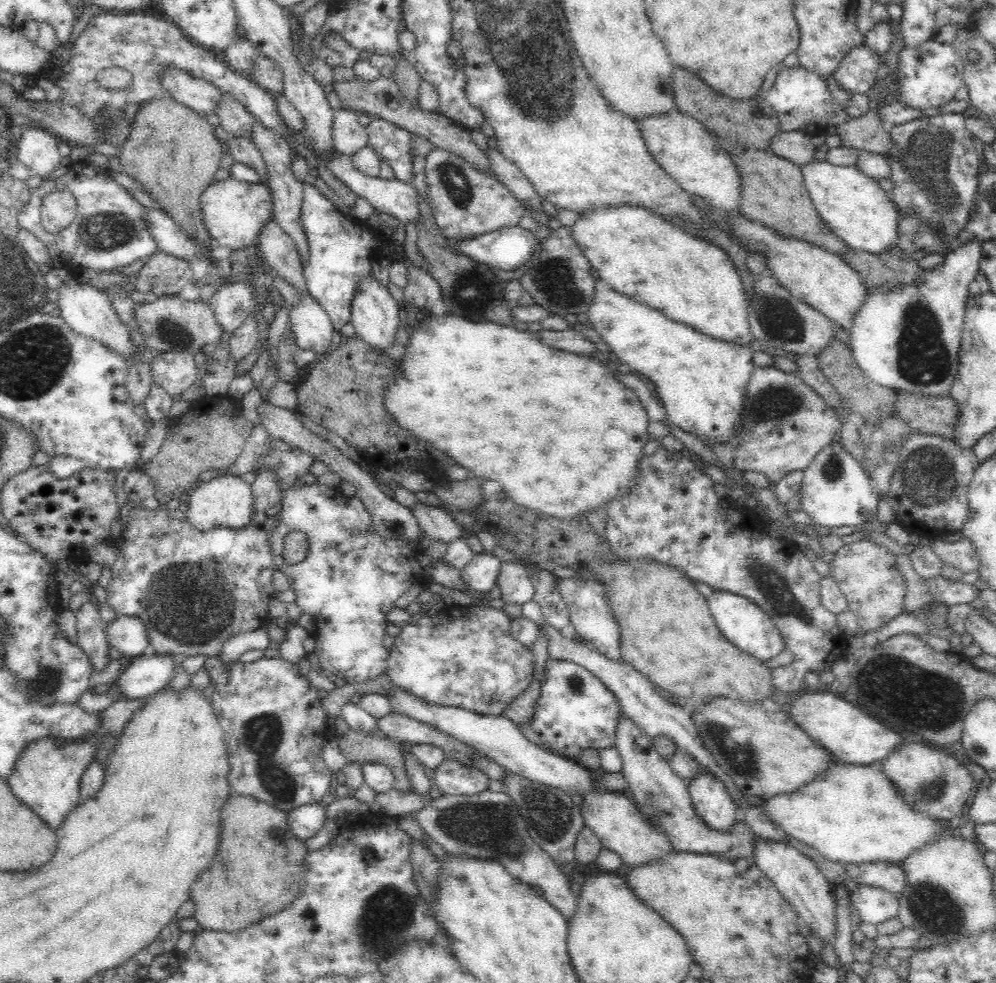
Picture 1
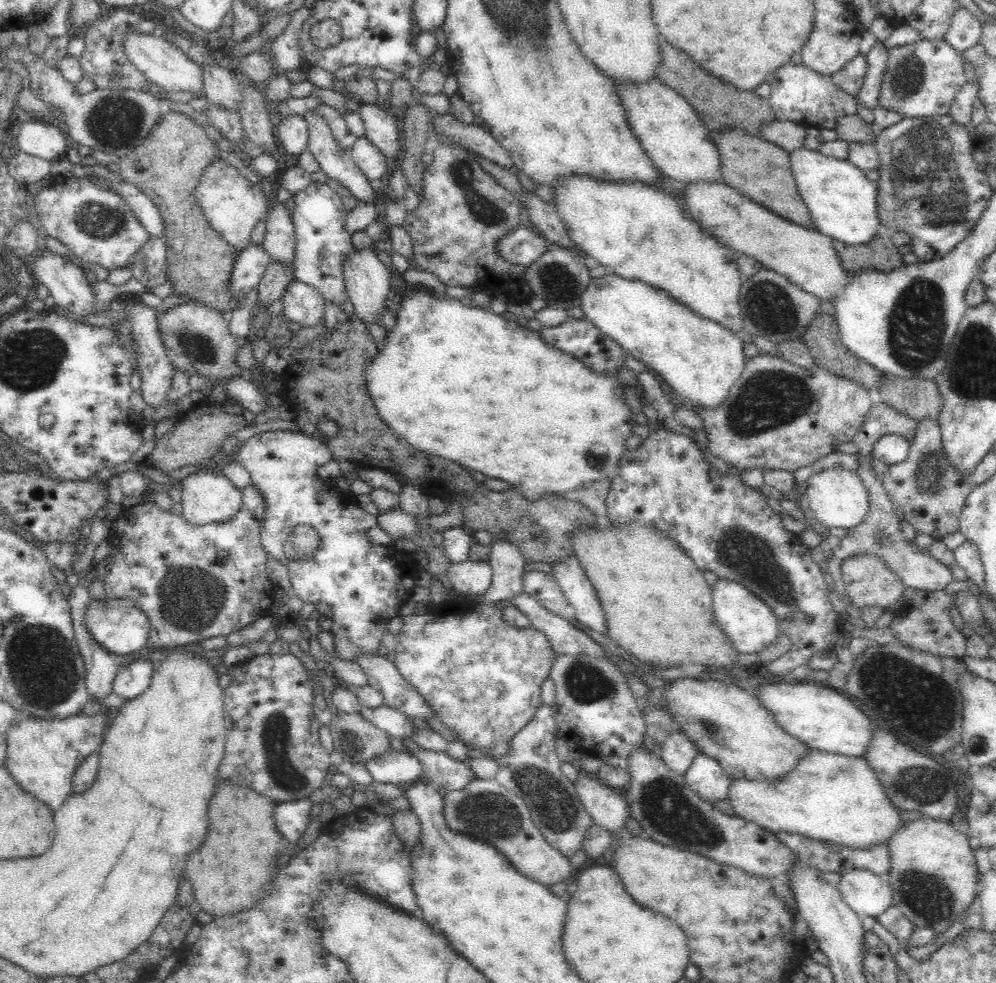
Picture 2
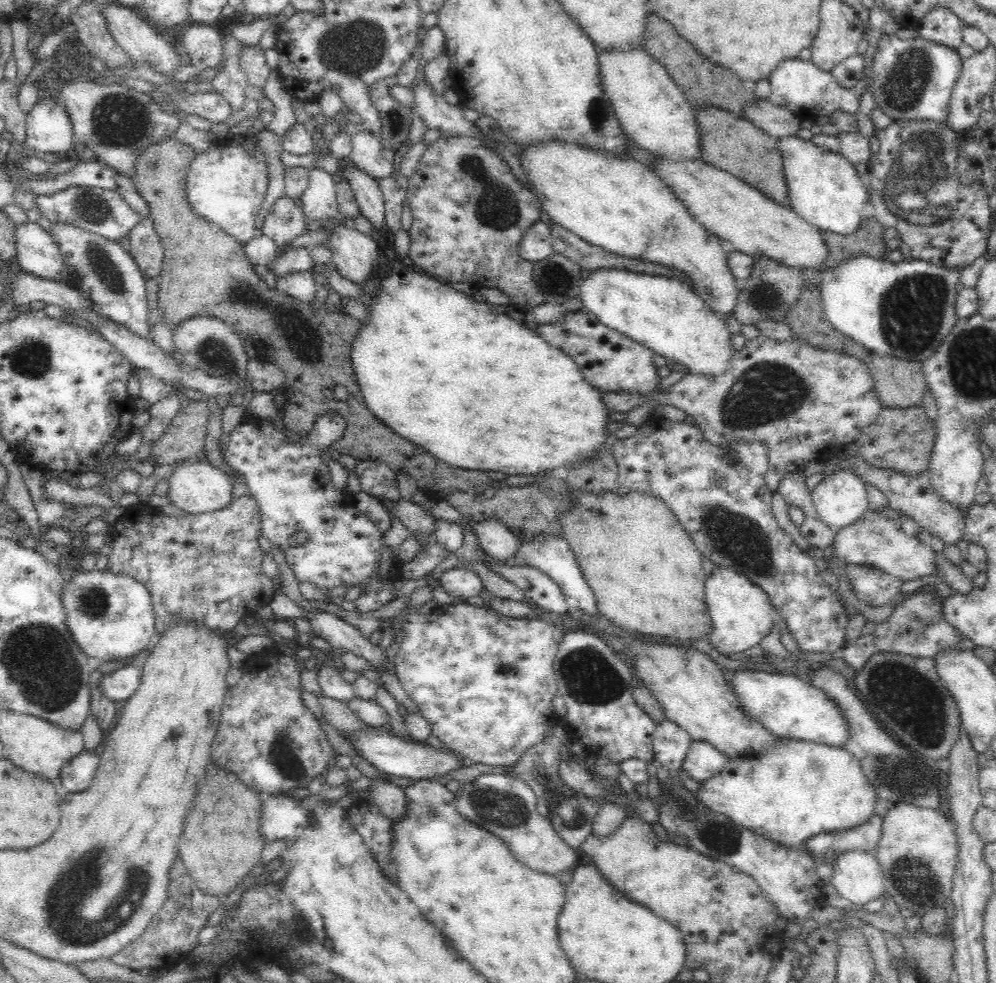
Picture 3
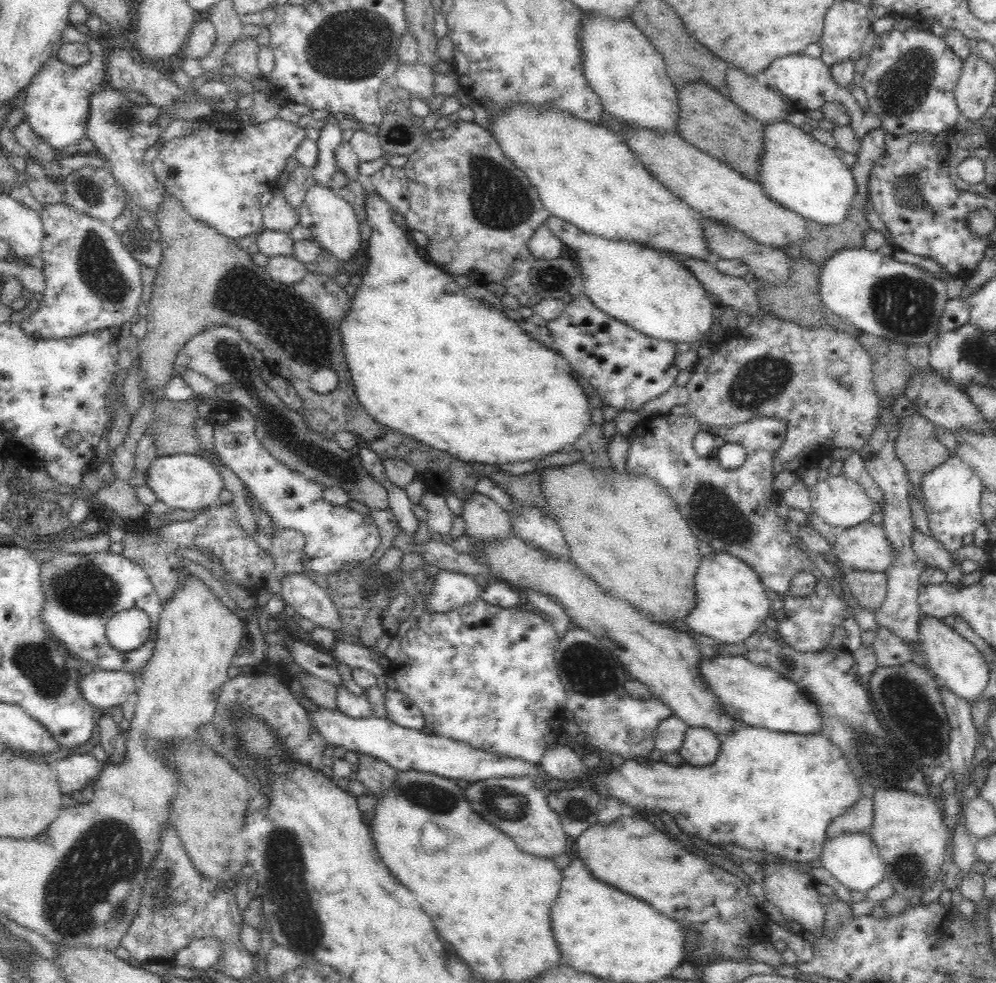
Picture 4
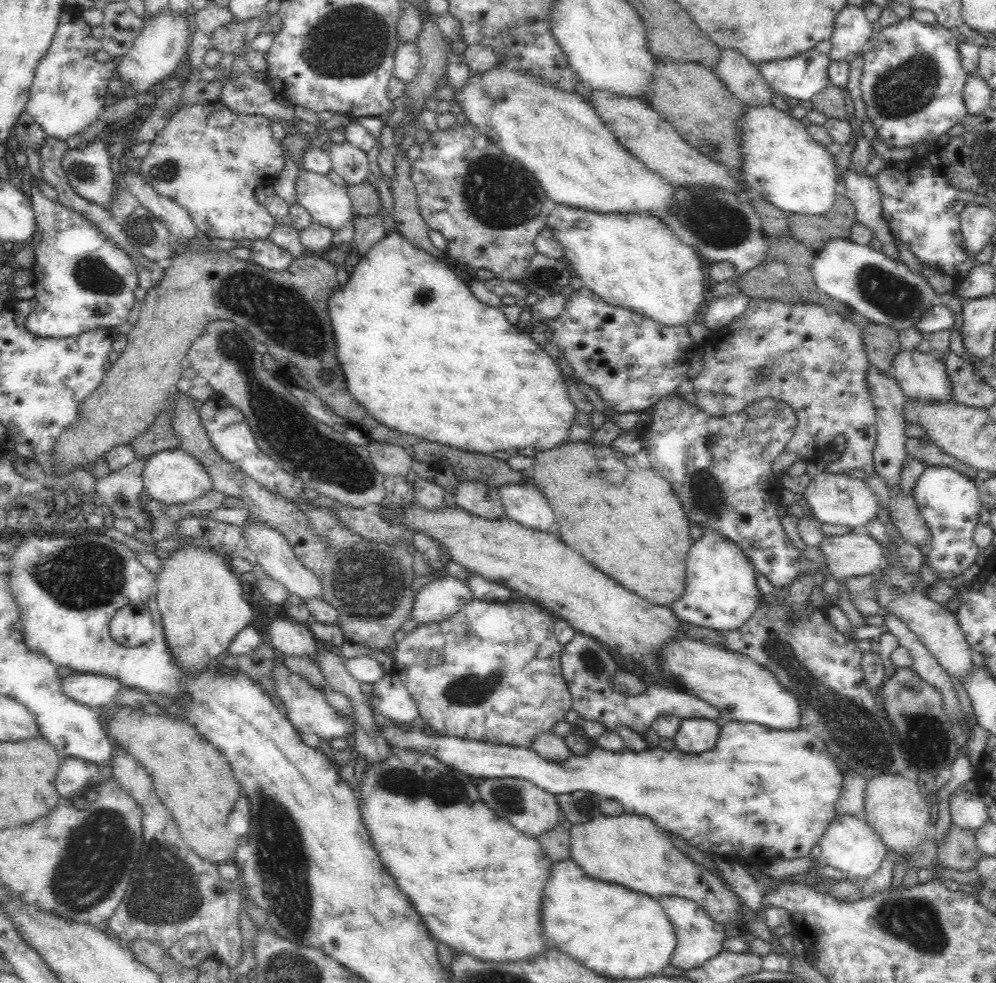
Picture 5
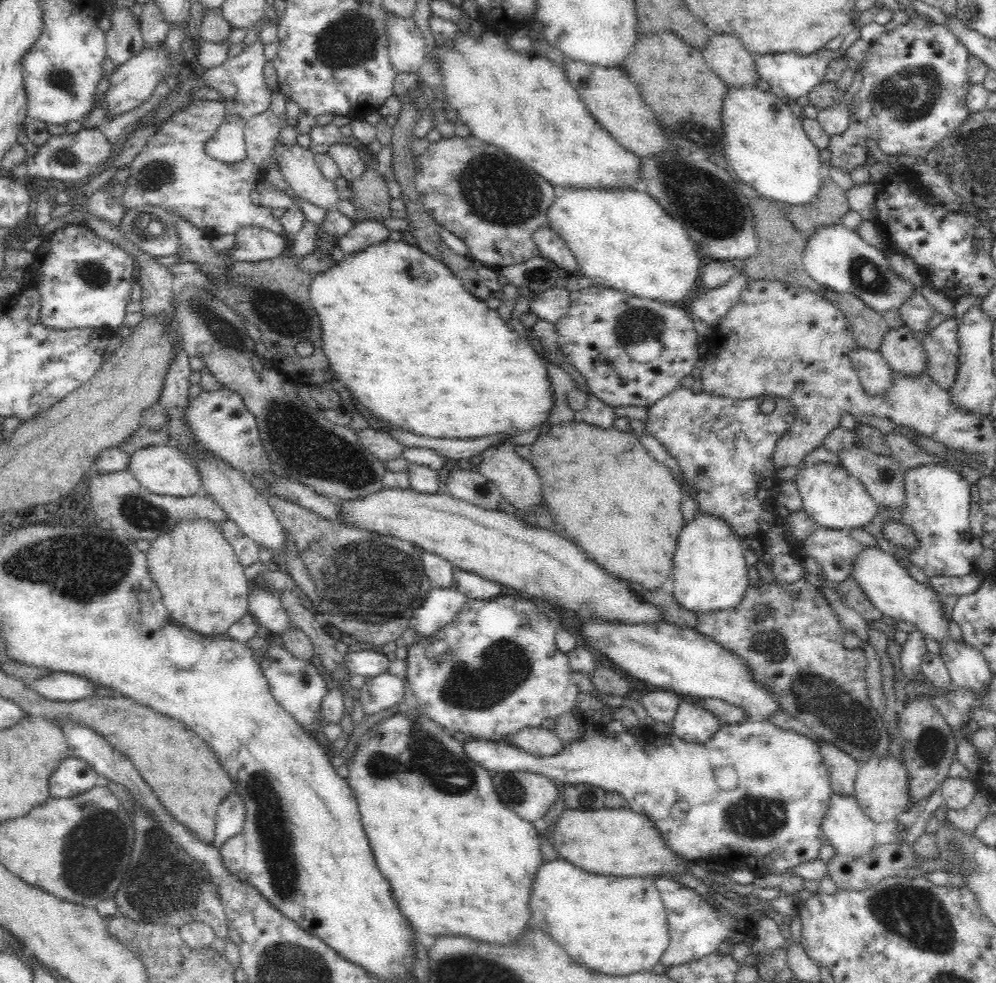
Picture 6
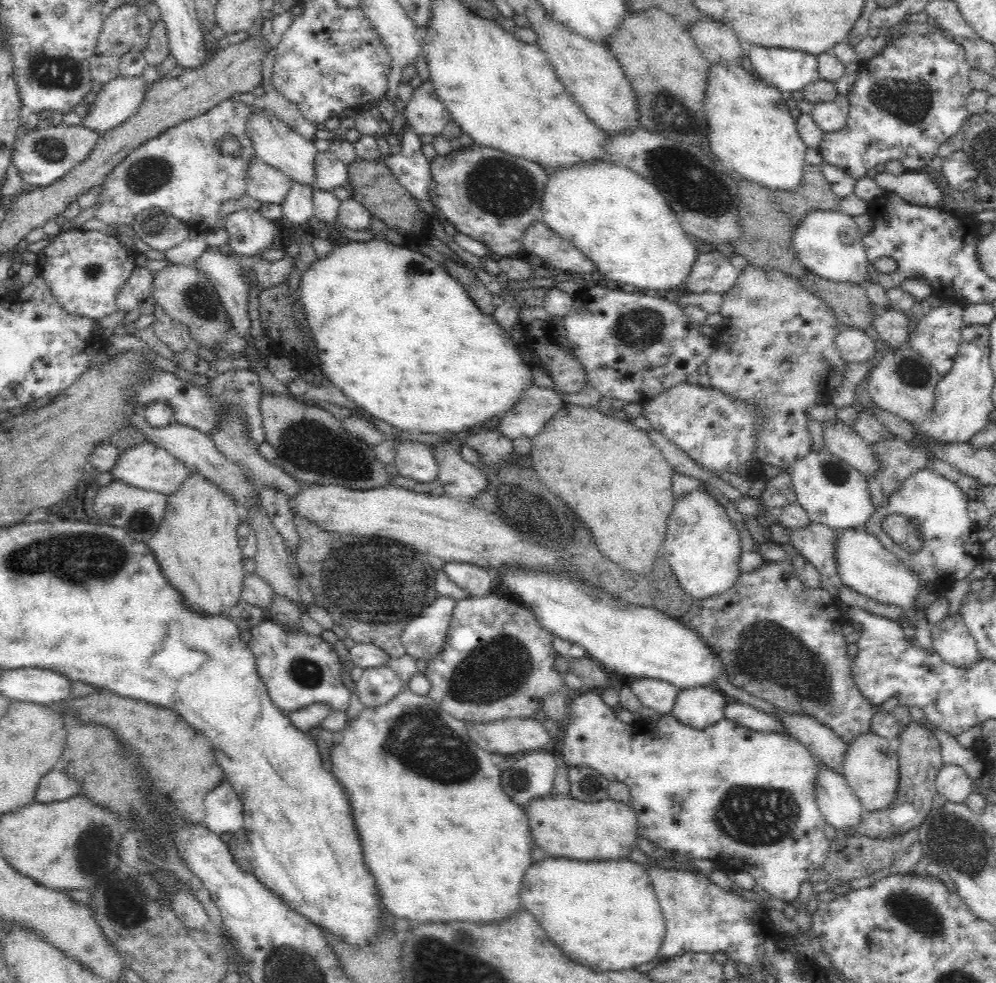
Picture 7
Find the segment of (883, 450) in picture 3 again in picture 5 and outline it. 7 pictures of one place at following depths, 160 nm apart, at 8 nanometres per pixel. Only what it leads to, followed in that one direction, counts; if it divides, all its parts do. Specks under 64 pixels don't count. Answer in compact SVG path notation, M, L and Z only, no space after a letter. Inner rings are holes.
M907 437L905 442L905 453L908 457L912 457L912 459L922 461L926 466L954 468L971 479L975 478L975 474L978 473L976 468L964 464L955 456L950 456L939 446L936 446L934 441L929 438L928 440L922 440L918 437Z

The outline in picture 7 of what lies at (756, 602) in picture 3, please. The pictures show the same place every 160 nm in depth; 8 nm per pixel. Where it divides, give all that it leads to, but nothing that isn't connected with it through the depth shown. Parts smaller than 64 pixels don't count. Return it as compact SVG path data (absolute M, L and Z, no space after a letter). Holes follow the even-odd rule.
M698 488L676 499L667 528L662 555L678 579L678 585L692 600L721 595L737 583L742 574L738 525L709 493Z

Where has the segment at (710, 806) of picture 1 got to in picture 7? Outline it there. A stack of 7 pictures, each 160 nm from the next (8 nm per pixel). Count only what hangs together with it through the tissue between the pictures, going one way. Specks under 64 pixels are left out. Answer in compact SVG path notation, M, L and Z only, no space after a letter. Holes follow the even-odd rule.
M716 685L679 690L671 715L678 723L701 731L724 719L724 704L729 701Z

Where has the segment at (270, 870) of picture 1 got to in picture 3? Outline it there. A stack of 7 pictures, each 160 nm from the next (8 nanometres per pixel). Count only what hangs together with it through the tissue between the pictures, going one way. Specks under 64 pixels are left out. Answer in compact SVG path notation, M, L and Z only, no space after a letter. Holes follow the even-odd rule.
M210 763L206 767L206 782L198 790L194 808L186 820L178 858L190 872L191 880L206 895L220 899L234 892L260 862L264 838L260 834L260 808L264 795L247 788L232 773Z

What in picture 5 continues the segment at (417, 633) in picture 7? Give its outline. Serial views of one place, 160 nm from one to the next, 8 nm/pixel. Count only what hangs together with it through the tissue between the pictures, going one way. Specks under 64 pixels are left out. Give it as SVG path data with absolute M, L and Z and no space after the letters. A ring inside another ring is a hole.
M450 575L436 577L416 594L411 618L418 623L440 622L459 611L473 599L466 580Z

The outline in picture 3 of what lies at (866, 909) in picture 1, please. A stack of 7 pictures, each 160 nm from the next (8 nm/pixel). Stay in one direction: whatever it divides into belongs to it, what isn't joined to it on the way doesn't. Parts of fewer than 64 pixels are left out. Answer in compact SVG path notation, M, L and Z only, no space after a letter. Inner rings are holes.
M852 851L839 856L832 865L830 887L858 908L876 898L886 897L885 879L876 856Z

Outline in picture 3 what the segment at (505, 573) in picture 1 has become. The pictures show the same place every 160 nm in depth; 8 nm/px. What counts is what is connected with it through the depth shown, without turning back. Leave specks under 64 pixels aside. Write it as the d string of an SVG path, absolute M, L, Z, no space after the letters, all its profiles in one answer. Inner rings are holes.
M486 519L473 523L472 527L473 533L477 536L478 545L485 552L485 556L489 556L494 561L504 565L507 564L511 558L520 554L520 545L522 543L502 521L498 521L498 519Z

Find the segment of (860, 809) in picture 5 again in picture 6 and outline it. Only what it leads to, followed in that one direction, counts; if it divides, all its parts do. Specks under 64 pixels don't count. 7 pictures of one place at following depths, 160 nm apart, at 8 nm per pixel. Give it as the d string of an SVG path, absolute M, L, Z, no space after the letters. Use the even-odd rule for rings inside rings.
M824 739L821 742L820 753L822 753L822 761L828 767L832 792L856 799L856 780L858 780L860 764L846 755L846 752L834 747L834 744L828 744Z

